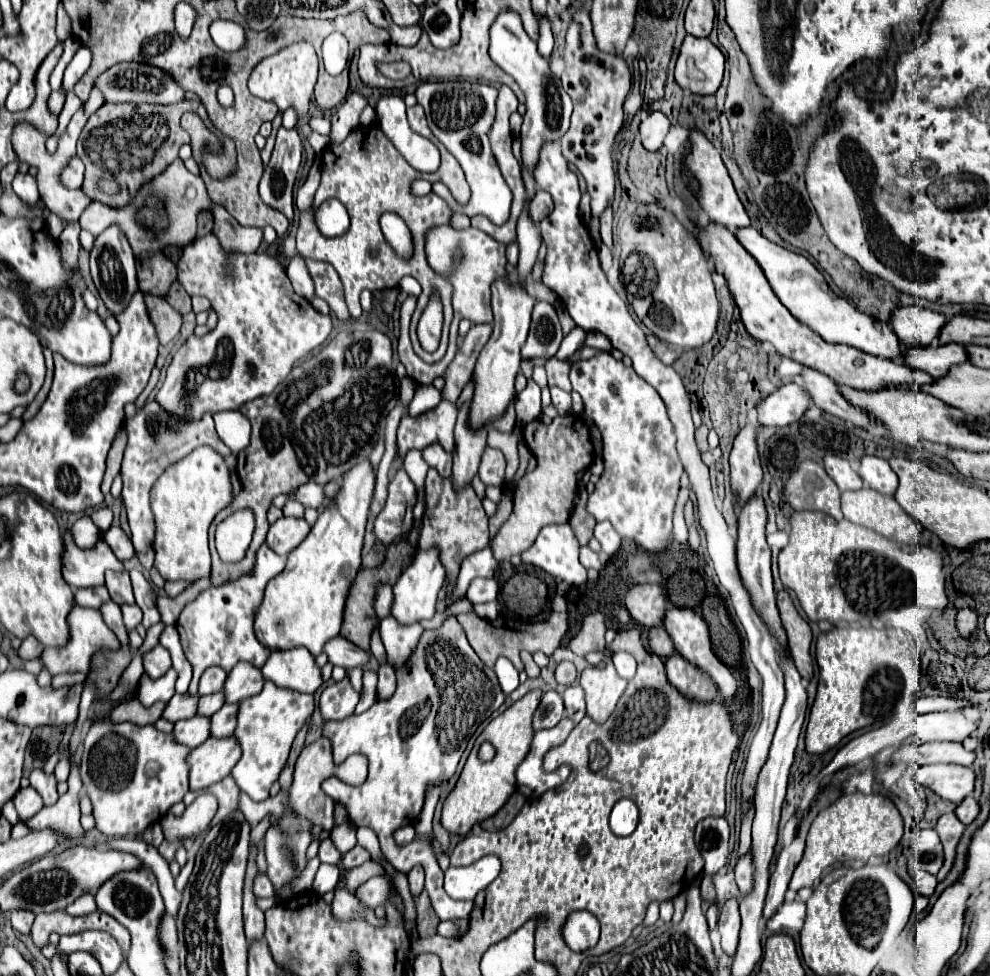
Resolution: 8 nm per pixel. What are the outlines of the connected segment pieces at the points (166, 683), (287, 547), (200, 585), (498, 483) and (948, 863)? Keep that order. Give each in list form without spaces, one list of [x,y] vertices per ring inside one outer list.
[[[170,669],[166,675],[162,675],[160,679],[152,681],[146,673],[140,679],[140,689],[138,689],[138,699],[150,707],[156,701],[164,701],[168,703],[174,695],[174,681],[176,681],[176,671]]]
[[[280,517],[274,525],[270,525],[266,543],[272,547],[274,553],[288,555],[306,539],[310,529],[312,525],[304,517]]]
[[[204,577],[200,581],[196,581],[192,587],[188,587],[182,595],[178,595],[176,598],[170,598],[166,595],[159,595],[156,599],[156,606],[160,611],[161,620],[164,623],[176,623],[184,605],[188,601],[192,601],[200,591],[208,589],[210,587],[210,577]]]
[[[486,447],[482,455],[482,467],[480,467],[480,479],[486,487],[504,487],[504,469],[506,469],[506,459],[502,451]]]
[[[946,813],[938,819],[938,825],[936,825],[936,831],[938,831],[938,837],[944,845],[944,865],[940,869],[940,875],[946,875],[954,863],[954,853],[956,853],[956,845],[960,841],[960,835],[964,831],[964,823],[958,821],[958,817],[954,813]]]

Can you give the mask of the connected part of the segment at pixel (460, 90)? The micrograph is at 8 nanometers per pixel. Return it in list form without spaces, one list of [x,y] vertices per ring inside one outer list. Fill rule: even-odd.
[[[434,81],[434,83],[420,83],[416,89],[418,103],[424,107],[428,117],[428,127],[434,137],[456,157],[460,163],[466,181],[470,185],[472,197],[468,205],[460,205],[446,185],[432,185],[432,191],[446,199],[446,203],[456,213],[466,213],[468,217],[486,215],[494,225],[506,223],[510,215],[512,193],[500,173],[496,157],[490,147],[490,127],[496,119],[496,97],[498,89],[492,85],[482,83],[468,83],[468,81]]]

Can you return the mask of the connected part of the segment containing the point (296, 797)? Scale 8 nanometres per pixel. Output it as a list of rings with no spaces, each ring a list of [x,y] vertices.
[[[320,737],[318,741],[314,741],[312,745],[306,745],[298,757],[296,769],[294,769],[294,783],[290,787],[290,791],[286,793],[278,793],[276,797],[270,797],[270,807],[272,807],[272,815],[282,815],[284,809],[292,809],[298,815],[308,817],[314,825],[322,825],[324,829],[332,829],[334,819],[332,819],[332,811],[334,811],[334,801],[322,791],[322,781],[328,779],[330,775],[334,775],[336,765],[332,761],[332,743],[326,737]]]

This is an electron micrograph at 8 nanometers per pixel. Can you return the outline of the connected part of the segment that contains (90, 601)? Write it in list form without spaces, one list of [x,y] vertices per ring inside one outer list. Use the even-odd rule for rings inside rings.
[[[104,585],[100,587],[86,587],[86,589],[74,589],[74,601],[80,607],[92,607],[98,609],[106,599],[110,599]]]

